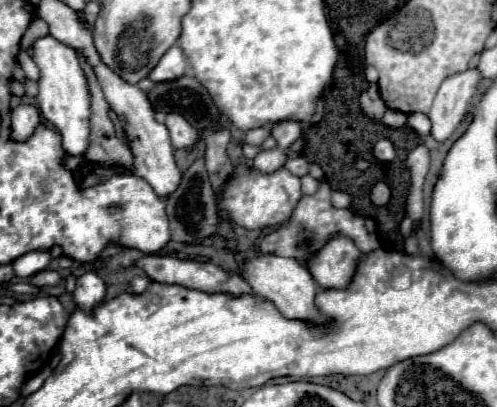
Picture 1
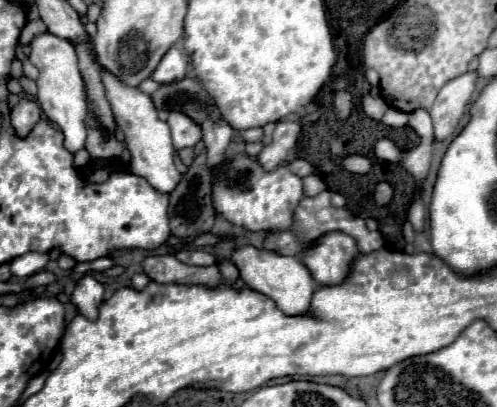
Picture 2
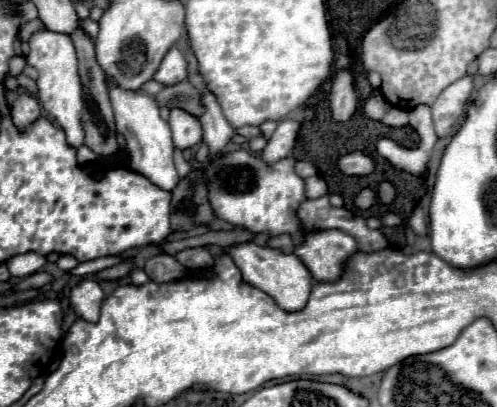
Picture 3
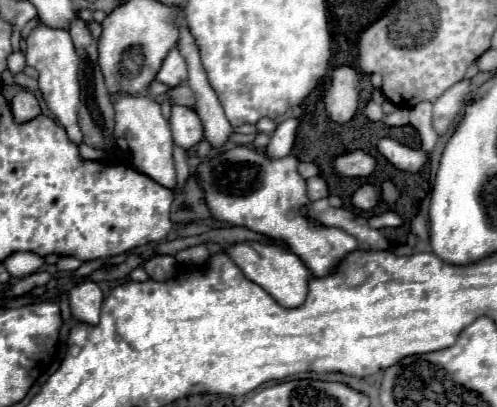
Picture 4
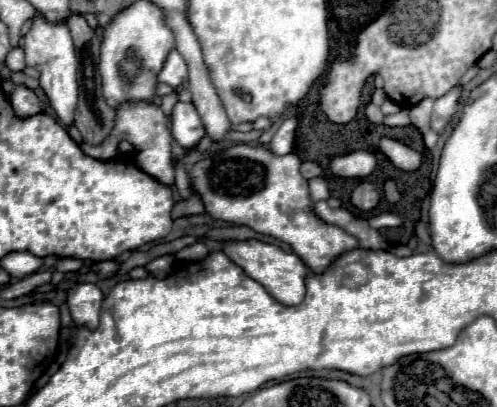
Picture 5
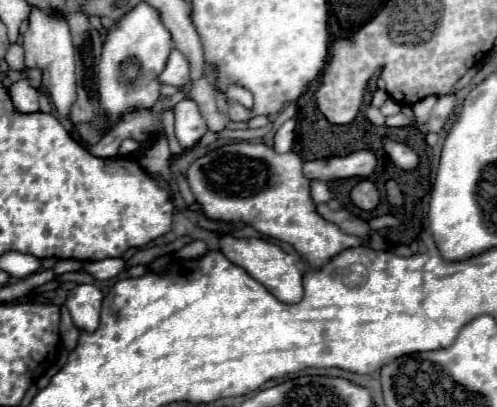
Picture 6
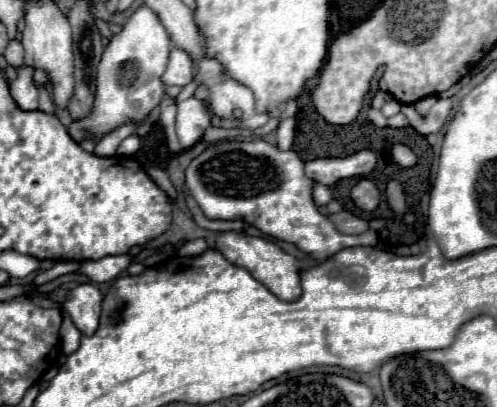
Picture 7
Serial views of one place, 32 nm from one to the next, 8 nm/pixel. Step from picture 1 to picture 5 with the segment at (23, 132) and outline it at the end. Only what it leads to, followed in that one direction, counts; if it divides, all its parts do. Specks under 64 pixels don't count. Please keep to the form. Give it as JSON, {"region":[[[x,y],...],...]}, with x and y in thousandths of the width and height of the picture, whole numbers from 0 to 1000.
{"region":[[[44,206],[32,211],[32,221],[28,221],[24,241],[20,241],[20,256],[24,256],[24,265],[28,265],[28,275],[32,275],[36,290],[72,285],[72,280],[85,275],[85,270],[80,270],[76,236],[72,236],[60,216],[52,216],[52,211],[44,211]]]}

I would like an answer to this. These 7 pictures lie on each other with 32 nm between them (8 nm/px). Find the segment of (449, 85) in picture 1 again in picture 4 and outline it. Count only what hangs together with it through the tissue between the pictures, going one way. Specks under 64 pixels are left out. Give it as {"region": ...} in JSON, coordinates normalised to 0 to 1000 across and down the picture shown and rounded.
{"region":[[[926,197],[909,216],[901,216],[877,251],[873,251],[873,319],[889,334],[901,324],[901,314],[913,305],[918,285],[930,270],[934,246],[942,241],[946,226],[946,197]]]}

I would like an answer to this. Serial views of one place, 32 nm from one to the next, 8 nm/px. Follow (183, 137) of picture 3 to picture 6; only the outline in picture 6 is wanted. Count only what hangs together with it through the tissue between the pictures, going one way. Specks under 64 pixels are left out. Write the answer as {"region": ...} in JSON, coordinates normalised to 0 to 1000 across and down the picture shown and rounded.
{"region":[[[366,246],[350,260],[350,329],[370,369],[394,359],[414,319],[414,300],[390,246]]]}

